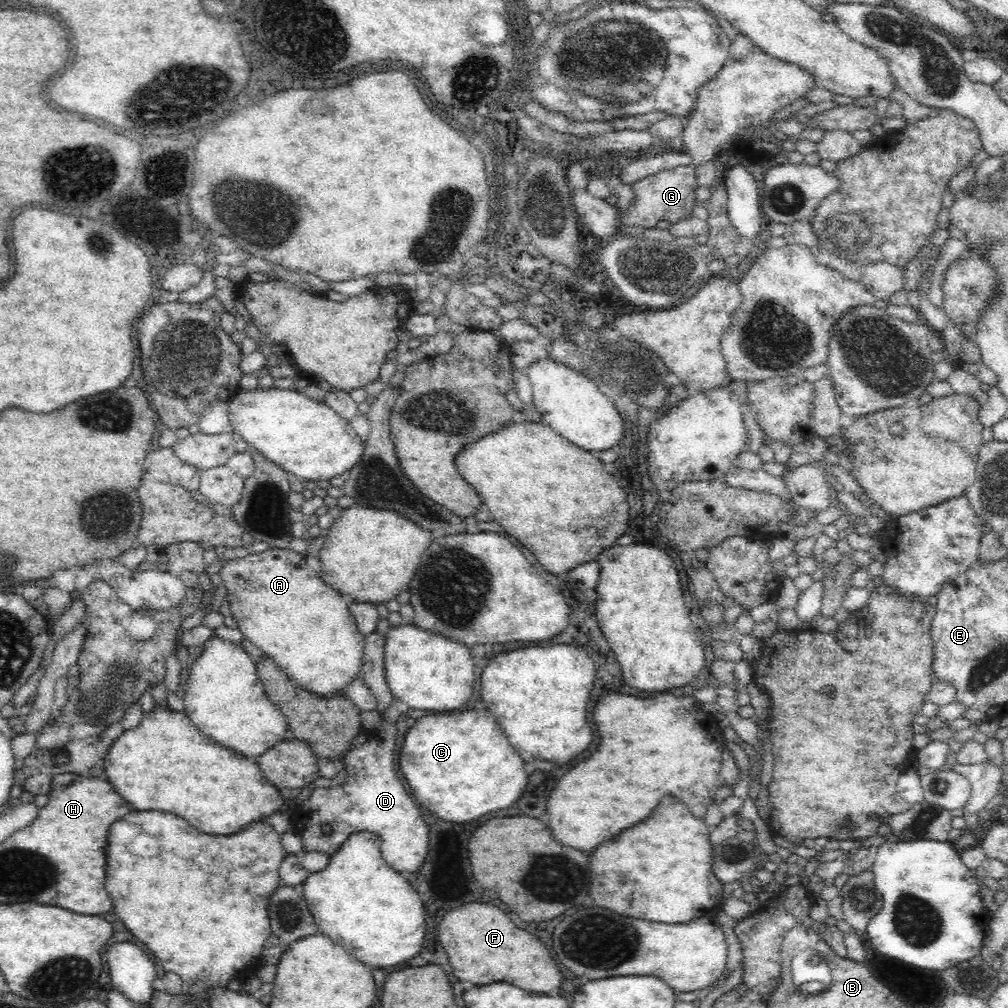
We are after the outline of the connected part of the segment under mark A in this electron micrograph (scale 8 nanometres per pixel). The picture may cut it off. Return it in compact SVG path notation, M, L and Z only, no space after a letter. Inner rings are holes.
M272 548L265 550L264 554L258 554L256 552L250 552L245 558L234 558L234 560L228 560L224 563L219 574L226 587L227 596L226 600L229 603L232 616L237 621L238 628L244 634L244 638L248 638L250 642L256 644L260 650L262 650L264 656L270 657L278 668L284 674L288 675L290 680L300 685L302 688L322 696L323 698L330 698L332 694L344 694L346 690L356 678L359 678L358 672L360 666L362 666L362 658L364 658L364 635L358 630L356 621L351 615L348 599L341 595L337 590L334 590L331 586L328 586L320 577L319 571L312 570L306 563L305 556L302 553L298 553L292 549L284 548Z

